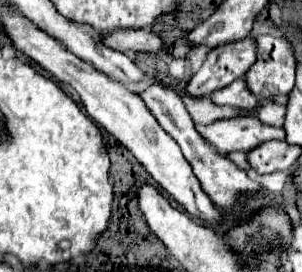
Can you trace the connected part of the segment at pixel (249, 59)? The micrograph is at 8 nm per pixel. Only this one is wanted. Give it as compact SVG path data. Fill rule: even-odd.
M251 37L211 49L203 67L185 85L185 95L203 97L217 89L227 87L243 77L255 63L255 41Z

